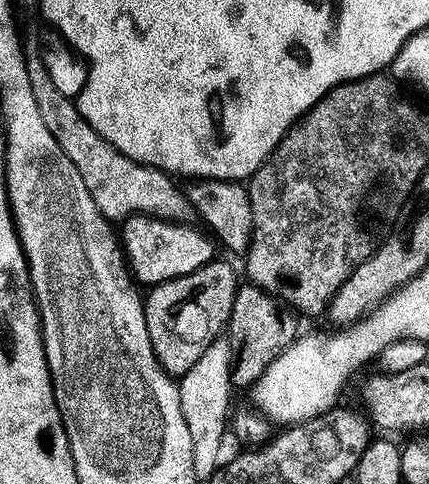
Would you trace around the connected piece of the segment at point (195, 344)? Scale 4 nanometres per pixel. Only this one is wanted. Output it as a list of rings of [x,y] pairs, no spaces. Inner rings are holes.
[[[212,260],[196,272],[185,274],[149,287],[142,311],[150,337],[150,347],[163,370],[171,376],[184,375],[200,356],[204,355],[215,338],[223,333],[230,320],[232,300],[236,296],[240,279],[226,262]]]

